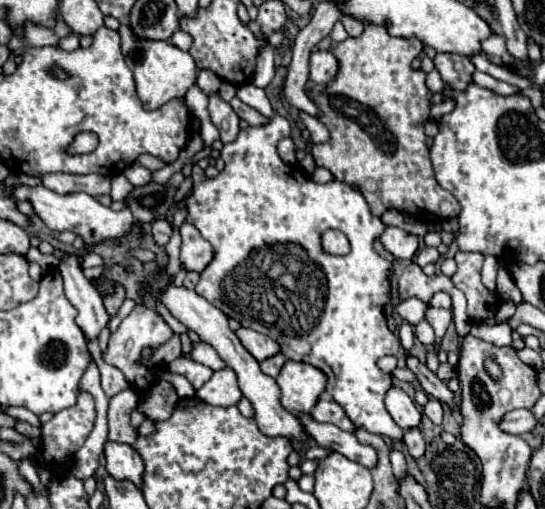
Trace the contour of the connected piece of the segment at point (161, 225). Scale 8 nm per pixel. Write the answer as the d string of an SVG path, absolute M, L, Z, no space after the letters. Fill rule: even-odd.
M160 219L160 221L152 223L152 237L160 247L164 247L168 243L170 235L172 235L172 227L170 227L170 223L166 219Z

